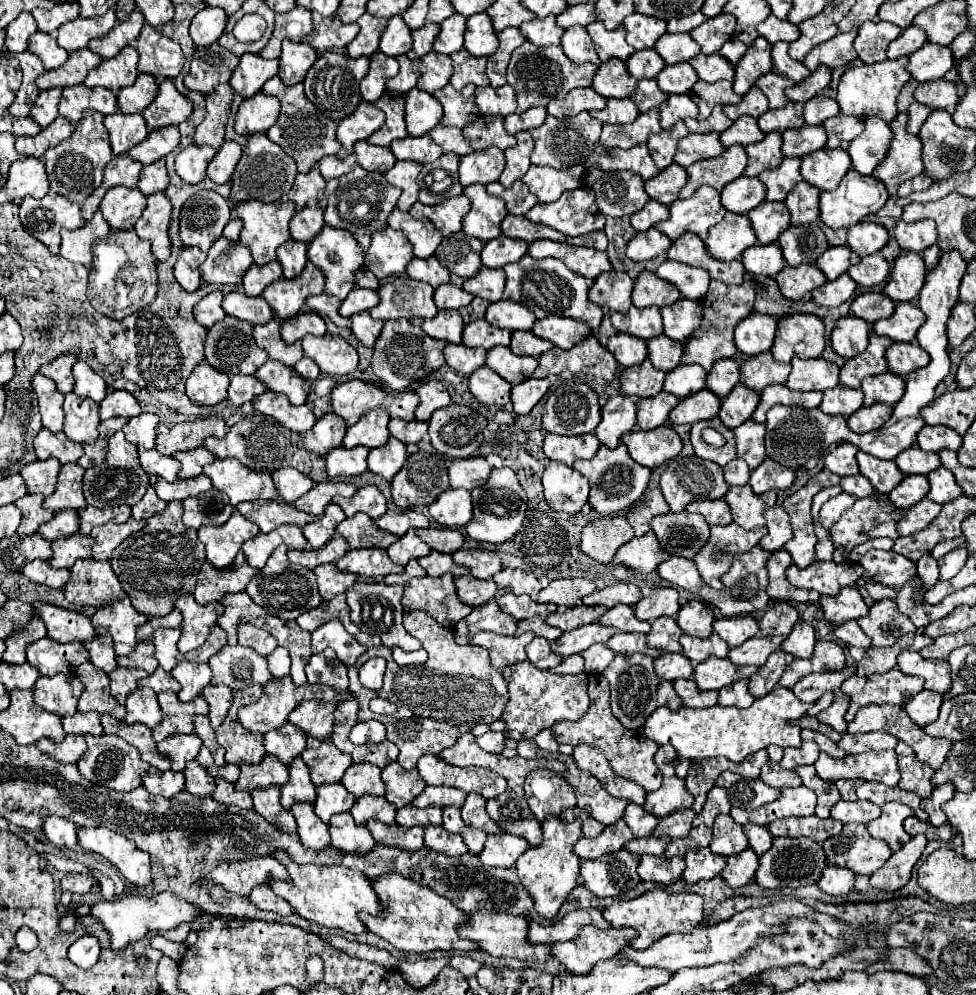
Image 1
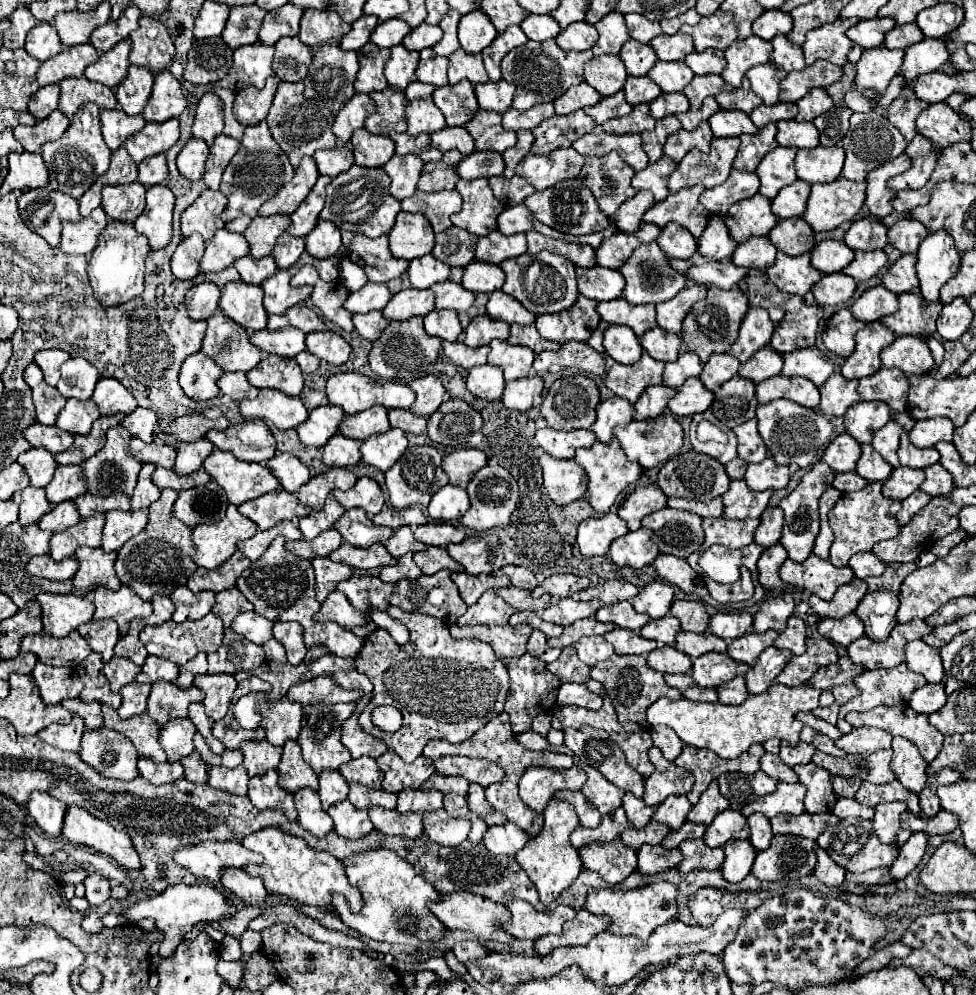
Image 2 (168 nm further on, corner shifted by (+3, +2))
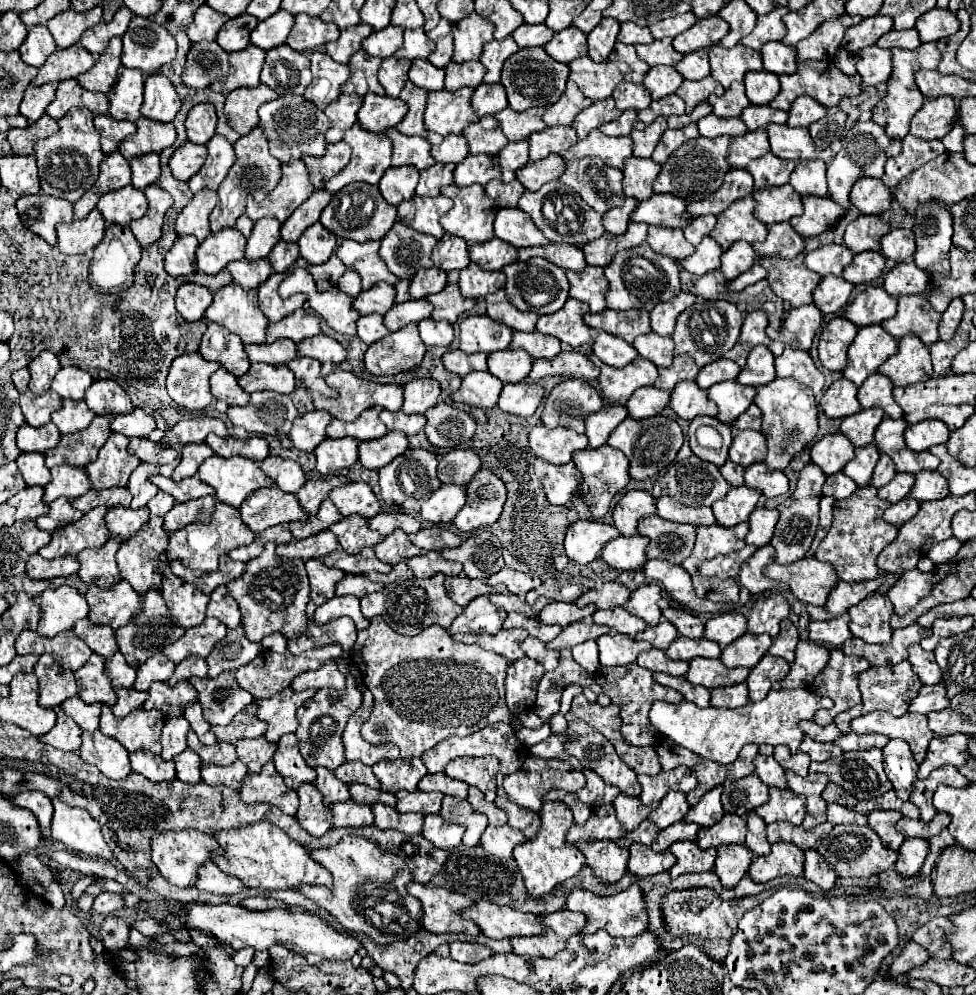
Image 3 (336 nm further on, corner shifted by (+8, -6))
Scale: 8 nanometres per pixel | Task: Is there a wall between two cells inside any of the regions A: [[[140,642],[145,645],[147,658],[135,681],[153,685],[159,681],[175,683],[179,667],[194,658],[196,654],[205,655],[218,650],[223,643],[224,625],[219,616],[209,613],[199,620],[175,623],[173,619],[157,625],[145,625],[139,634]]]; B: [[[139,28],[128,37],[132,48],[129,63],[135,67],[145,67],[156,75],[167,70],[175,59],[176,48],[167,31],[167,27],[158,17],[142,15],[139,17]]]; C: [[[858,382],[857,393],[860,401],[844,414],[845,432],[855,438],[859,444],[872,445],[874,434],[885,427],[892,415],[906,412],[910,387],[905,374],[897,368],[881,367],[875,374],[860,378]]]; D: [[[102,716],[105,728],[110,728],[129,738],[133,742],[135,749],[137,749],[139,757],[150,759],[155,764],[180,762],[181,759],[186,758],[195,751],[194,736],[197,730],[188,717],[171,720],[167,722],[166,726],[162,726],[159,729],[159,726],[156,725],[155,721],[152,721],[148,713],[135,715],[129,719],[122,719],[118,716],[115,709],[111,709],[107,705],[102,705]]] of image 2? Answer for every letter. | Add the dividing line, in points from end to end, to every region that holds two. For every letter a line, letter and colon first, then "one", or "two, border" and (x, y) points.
A: two, border (147, 654), (171, 661), (178, 667)
B: one
C: two, border (860, 401), (883, 401), (892, 414)
D: two, border (160, 729), (157, 741), (167, 761)

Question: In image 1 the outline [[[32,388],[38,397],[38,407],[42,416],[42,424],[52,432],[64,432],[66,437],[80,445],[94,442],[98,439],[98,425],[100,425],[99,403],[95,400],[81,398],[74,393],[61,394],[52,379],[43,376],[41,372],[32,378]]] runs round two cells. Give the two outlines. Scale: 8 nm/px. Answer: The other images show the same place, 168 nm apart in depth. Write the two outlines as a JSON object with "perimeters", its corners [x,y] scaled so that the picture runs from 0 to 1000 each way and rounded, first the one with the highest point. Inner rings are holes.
{"perimeters":[[[[40,373],[33,380],[33,390],[39,399],[39,409],[44,428],[53,434],[61,434],[67,422],[65,414],[67,397],[58,392],[53,381],[44,378]]],[[[70,395],[65,402],[65,414],[67,422],[63,433],[71,442],[86,447],[100,441],[101,405]]]]}

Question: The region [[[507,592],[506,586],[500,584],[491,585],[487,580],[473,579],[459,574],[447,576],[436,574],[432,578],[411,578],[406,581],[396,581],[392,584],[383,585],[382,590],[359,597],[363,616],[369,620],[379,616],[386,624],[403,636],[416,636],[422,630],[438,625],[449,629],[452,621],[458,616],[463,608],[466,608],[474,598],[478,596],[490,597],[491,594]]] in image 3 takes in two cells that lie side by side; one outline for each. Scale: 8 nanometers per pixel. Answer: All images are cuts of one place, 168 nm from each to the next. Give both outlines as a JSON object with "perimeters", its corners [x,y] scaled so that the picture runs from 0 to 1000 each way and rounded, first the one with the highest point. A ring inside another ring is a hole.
{"perimeters":[[[[447,577],[443,581],[421,581],[416,584],[406,584],[392,588],[391,593],[368,600],[372,619],[378,623],[388,619],[395,627],[413,639],[426,639],[432,633],[449,628],[460,632],[463,624],[469,619],[474,610],[464,605],[456,590],[456,577]]],[[[475,576],[469,579],[458,579],[455,587],[464,605],[474,611],[490,599],[502,600],[503,597],[519,595],[518,589],[513,586],[503,588],[499,583],[485,582]]]]}

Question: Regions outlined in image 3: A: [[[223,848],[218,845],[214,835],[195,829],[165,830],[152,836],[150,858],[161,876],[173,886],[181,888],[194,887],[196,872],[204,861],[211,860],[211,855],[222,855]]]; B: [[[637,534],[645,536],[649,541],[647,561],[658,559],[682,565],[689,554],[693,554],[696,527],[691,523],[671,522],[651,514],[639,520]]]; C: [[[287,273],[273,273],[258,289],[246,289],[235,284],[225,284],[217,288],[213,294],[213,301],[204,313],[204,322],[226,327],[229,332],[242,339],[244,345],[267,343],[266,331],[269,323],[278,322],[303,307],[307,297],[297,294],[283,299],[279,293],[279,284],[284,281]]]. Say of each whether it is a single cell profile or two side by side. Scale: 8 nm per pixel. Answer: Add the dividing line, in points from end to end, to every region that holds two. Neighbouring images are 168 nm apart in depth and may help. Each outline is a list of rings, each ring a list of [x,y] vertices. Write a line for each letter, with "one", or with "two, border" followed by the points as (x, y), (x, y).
A: one
B: one
C: two, border (257, 289), (257, 304), (269, 322)

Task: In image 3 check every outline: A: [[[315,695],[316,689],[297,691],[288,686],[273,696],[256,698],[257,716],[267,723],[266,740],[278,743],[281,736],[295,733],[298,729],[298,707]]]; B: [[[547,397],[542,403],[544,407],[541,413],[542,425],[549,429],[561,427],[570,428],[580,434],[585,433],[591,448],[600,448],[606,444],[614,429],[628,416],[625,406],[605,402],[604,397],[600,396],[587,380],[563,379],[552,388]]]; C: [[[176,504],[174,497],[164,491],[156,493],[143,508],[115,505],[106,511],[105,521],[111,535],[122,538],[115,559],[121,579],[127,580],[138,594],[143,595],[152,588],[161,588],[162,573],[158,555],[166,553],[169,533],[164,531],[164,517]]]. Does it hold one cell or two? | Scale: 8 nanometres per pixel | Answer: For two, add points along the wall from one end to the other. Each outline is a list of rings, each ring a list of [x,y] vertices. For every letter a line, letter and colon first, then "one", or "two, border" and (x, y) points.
A: one
B: two, border (604, 401), (599, 409), (590, 412), (584, 418), (585, 432)
C: two, border (147, 506), (149, 510), (148, 518), (136, 531), (122, 541)

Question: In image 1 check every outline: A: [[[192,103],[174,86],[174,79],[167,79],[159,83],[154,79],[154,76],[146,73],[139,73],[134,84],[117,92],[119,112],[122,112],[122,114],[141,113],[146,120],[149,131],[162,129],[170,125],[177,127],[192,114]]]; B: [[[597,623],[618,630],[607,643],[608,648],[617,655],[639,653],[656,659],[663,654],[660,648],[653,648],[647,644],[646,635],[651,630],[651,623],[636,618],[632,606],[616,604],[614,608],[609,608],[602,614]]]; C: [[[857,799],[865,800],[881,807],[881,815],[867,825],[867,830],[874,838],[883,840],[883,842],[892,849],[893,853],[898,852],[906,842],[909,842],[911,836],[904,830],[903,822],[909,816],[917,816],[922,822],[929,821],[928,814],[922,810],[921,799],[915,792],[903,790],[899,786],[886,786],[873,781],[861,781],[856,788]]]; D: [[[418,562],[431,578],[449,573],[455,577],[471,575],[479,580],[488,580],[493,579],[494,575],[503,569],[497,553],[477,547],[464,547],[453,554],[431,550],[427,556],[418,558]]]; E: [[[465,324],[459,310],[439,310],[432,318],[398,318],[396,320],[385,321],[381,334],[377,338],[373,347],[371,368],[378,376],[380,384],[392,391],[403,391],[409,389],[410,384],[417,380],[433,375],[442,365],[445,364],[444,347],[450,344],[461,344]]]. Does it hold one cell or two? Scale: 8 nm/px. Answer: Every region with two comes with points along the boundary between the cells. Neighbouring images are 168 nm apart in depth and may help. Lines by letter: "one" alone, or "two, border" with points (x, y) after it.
A: two, border (159, 83), (157, 94), (140, 112)
B: two, border (618, 631), (640, 632), (645, 635)
C: two, border (880, 806), (890, 801), (900, 801), (907, 805), (914, 814)
D: two, border (452, 554), (451, 558), (455, 562), (465, 565), (469, 570), (469, 574)
E: two, border (423, 319), (421, 327), (431, 337), (445, 339), (449, 342)

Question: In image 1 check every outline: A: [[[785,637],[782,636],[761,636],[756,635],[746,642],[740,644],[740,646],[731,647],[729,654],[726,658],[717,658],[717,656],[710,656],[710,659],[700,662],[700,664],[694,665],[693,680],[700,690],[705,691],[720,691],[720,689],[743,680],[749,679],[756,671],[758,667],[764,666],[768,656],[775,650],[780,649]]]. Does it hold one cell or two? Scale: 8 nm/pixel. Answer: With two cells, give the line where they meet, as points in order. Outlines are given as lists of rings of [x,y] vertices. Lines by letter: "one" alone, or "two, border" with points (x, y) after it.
A: two, border (727, 656), (733, 663), (738, 665), (748, 664), (757, 667)

